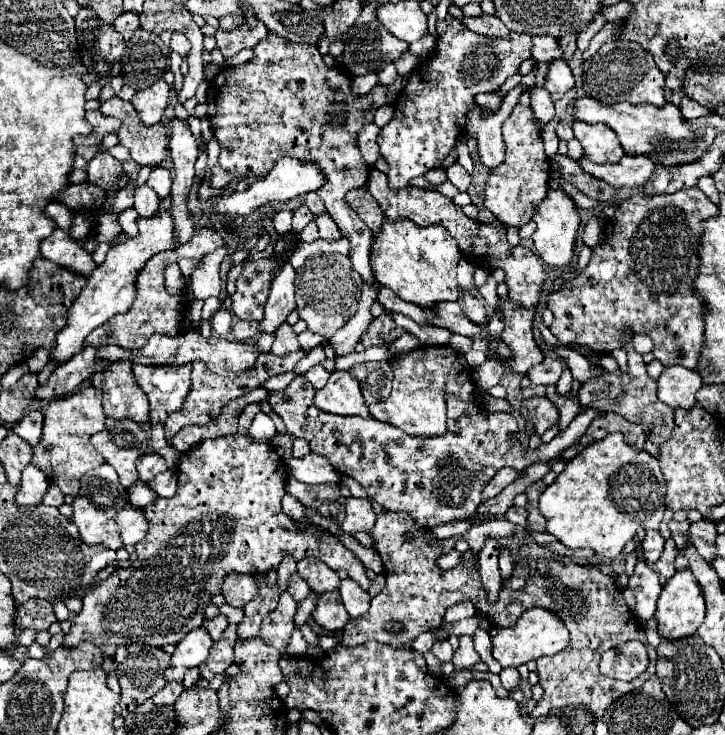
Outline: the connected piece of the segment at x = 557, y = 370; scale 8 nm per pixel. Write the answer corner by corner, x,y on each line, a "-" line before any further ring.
545,357
541,365
527,371
527,377
535,385
555,385
565,369
567,369
567,363
561,361
559,357

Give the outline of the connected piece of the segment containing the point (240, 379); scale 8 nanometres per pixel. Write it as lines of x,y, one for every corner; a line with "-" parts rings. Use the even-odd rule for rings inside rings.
297,351
297,353
291,353
287,357
277,357
273,353
265,353
265,355
259,355
259,359
255,361
255,367
245,371
245,373
229,373
226,376
215,375
213,371
209,371
206,365
201,361
195,361
192,363
193,375
191,375
191,381
193,381
193,387
191,387
191,393
189,397
185,399
183,403
183,409
169,415
167,421
165,421
165,439
171,441
179,429
187,427
187,425
207,425
211,419
219,417
221,411
223,411
223,405
229,403
231,399
237,399
241,395
247,395
249,391
261,387
263,381
267,381
269,377
273,375
279,375
279,373
285,373
285,371
293,371
297,361
305,355
305,351

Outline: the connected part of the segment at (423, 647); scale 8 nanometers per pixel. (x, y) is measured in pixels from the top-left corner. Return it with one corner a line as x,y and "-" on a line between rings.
437,629
437,631
427,631
427,633
421,633
417,639
415,639
415,651
419,653
427,653
431,649
431,643
437,641
437,639
447,639
447,631
445,629

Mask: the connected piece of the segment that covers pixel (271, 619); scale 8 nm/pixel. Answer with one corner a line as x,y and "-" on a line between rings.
283,593
277,609
267,613
261,621
263,641
275,647
285,659
293,659
293,657
287,657
285,651
291,641
291,631
295,629
295,613
297,613
297,603
291,599
289,593

